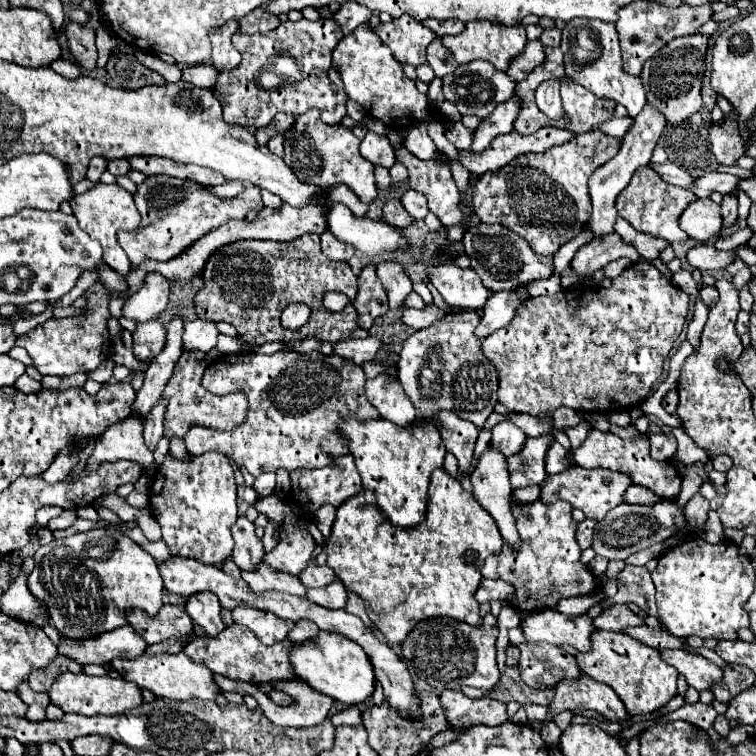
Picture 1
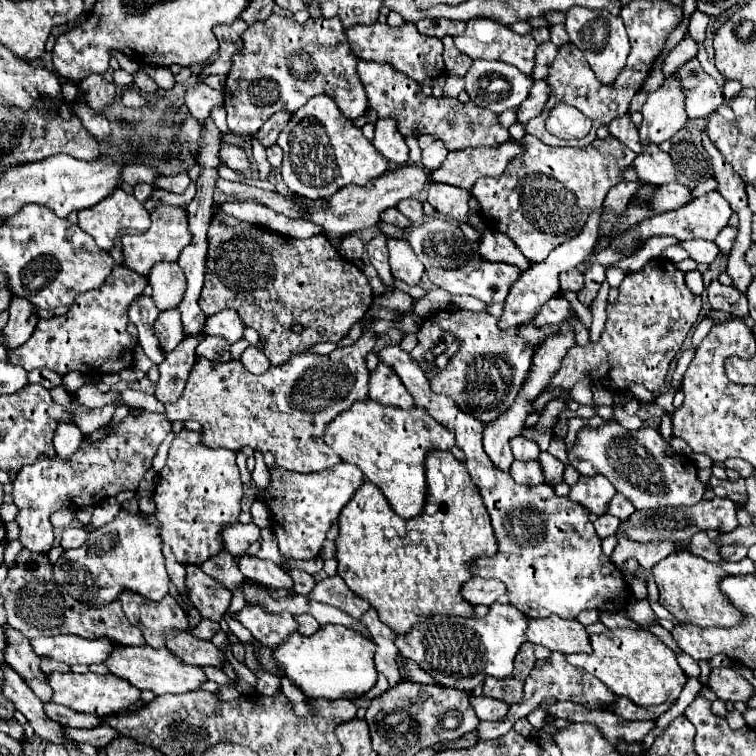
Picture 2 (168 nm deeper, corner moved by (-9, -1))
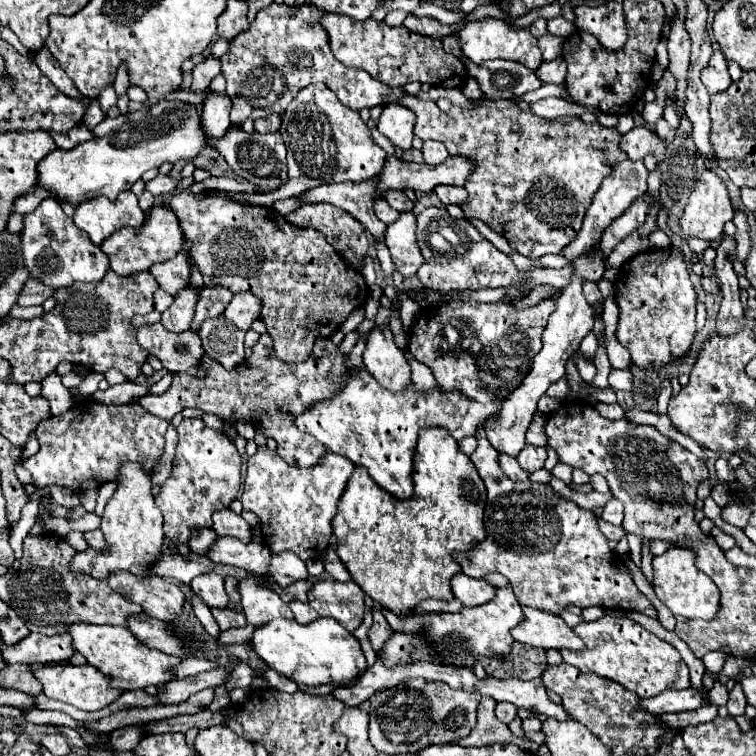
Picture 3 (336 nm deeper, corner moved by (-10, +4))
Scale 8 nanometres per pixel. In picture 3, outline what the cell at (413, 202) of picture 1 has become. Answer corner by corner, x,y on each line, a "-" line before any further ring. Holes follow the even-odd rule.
389,190
381,196
391,208
399,210
399,212
407,212
407,210
413,210
413,202
401,192
401,190

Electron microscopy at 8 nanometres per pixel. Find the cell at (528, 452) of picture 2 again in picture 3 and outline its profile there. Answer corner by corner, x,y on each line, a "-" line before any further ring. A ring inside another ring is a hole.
527,444
521,450
521,454
517,456
517,462
519,462
519,466
525,472
535,472
535,470
543,468
545,458
547,458
547,450
543,446
531,446
531,444

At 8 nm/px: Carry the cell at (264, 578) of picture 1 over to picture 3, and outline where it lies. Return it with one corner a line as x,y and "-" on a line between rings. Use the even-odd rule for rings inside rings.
217,538
207,558
219,564
229,564
253,574
265,574
271,550
263,542
241,542
237,538

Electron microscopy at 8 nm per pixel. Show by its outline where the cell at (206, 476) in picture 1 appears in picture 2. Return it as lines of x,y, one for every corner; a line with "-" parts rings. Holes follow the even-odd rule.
182,429
170,447
164,469
158,473
154,501
156,517
162,523
162,539
172,547
176,559
202,565
224,551
222,531
226,525
238,523
242,513
242,481
236,453
230,449
210,451
202,447
198,433

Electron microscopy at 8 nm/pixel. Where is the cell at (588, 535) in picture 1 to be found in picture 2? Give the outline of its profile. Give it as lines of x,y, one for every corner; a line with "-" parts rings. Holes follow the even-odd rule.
604,515
604,517
598,517
594,521
594,529
596,529
596,533
598,533
600,539
606,539
606,537
610,537
610,535
616,533
618,523
620,523
620,519
610,517
610,515

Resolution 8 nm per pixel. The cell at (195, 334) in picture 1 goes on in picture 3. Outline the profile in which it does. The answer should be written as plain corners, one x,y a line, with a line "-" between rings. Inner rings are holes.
239,292
233,296
233,300
229,302
227,310
223,312
223,316
227,320
231,320
235,326
243,328
243,330
249,330
251,328
251,322
255,322
261,314
261,300
251,294
251,292

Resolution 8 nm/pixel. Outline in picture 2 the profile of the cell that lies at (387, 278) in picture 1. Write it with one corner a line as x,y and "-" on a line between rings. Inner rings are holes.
388,239
388,251
390,251
390,267
394,279
404,281
406,285
418,285
424,273
424,265
416,259
408,241

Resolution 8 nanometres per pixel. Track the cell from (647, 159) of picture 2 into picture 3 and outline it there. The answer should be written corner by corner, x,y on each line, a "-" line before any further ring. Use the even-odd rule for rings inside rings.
633,128
623,134
619,148
627,154
629,160
641,160
645,154
653,154
657,162
665,160
665,146
659,136
649,128

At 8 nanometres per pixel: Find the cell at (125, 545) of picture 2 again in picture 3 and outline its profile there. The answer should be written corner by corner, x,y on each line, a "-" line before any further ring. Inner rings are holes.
127,462
119,468
119,476
115,480
117,490
109,498
105,512
101,516
101,532
105,534
105,540
109,548
105,552
89,548
73,558
73,570
87,572
93,578
107,578
109,572
125,568
133,574
145,574
149,576
149,566
153,558
163,552
163,516
159,506
155,504
155,498
151,494
151,470
145,470
137,462

